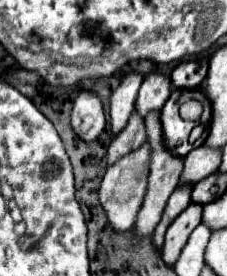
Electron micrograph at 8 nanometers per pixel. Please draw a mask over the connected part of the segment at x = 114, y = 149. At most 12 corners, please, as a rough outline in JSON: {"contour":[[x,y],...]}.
{"contour":[[134,110],[108,148],[108,164],[146,140],[144,118]]}

